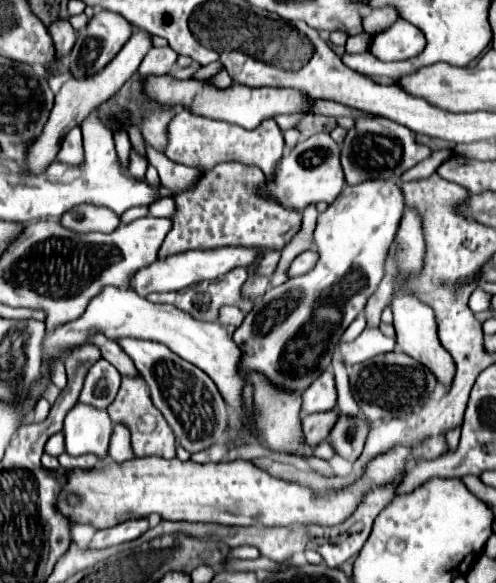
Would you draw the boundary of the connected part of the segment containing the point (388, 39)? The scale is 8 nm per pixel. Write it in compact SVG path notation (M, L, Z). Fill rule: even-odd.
M396 20L388 30L382 30L372 36L368 46L370 54L384 62L410 60L426 48L424 34L406 20Z

